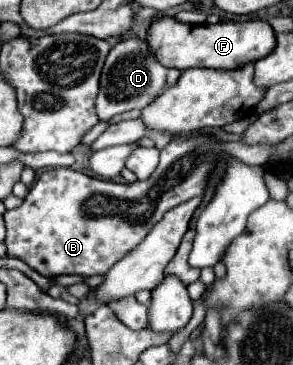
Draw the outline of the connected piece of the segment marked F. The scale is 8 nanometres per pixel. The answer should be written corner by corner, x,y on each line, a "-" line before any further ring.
158,17
148,27
148,49
152,55
164,65
174,67
178,71
190,67
210,67
210,69
236,69
238,65
258,61
266,57
274,49
274,29
266,19
250,19
250,21
226,21
226,23
204,23
190,25
182,23
174,17

